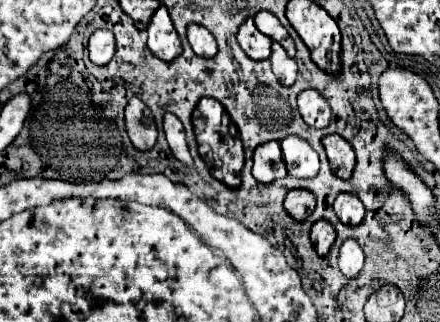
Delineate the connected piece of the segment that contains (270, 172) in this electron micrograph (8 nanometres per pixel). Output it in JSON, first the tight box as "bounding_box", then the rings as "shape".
{"bounding_box":[253,140,287,184],"shape":[[[273,140],[273,142],[265,142],[265,144],[255,148],[253,176],[263,184],[269,184],[277,178],[287,176],[287,168],[285,168],[285,162],[283,162],[283,156],[281,156],[279,142]]]}

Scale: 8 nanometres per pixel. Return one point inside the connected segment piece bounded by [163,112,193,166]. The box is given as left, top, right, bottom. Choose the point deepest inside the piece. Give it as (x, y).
(173, 128)

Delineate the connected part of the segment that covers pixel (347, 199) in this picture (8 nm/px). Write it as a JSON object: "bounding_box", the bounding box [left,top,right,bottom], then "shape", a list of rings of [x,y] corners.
{"bounding_box":[333,192,365,226],"shape":[[[341,192],[333,204],[337,216],[341,222],[345,224],[351,224],[351,226],[357,226],[361,224],[363,216],[365,216],[365,208],[363,208],[363,202],[353,196],[351,192]]]}

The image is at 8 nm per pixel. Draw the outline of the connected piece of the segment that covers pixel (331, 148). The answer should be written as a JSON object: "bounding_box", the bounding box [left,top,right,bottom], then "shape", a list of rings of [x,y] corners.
{"bounding_box":[323,134,355,180],"shape":[[[329,134],[323,138],[323,146],[327,150],[327,158],[329,158],[333,172],[339,178],[347,180],[355,166],[355,152],[353,152],[351,144],[347,140],[343,140],[343,136],[339,136],[339,134]]]}

